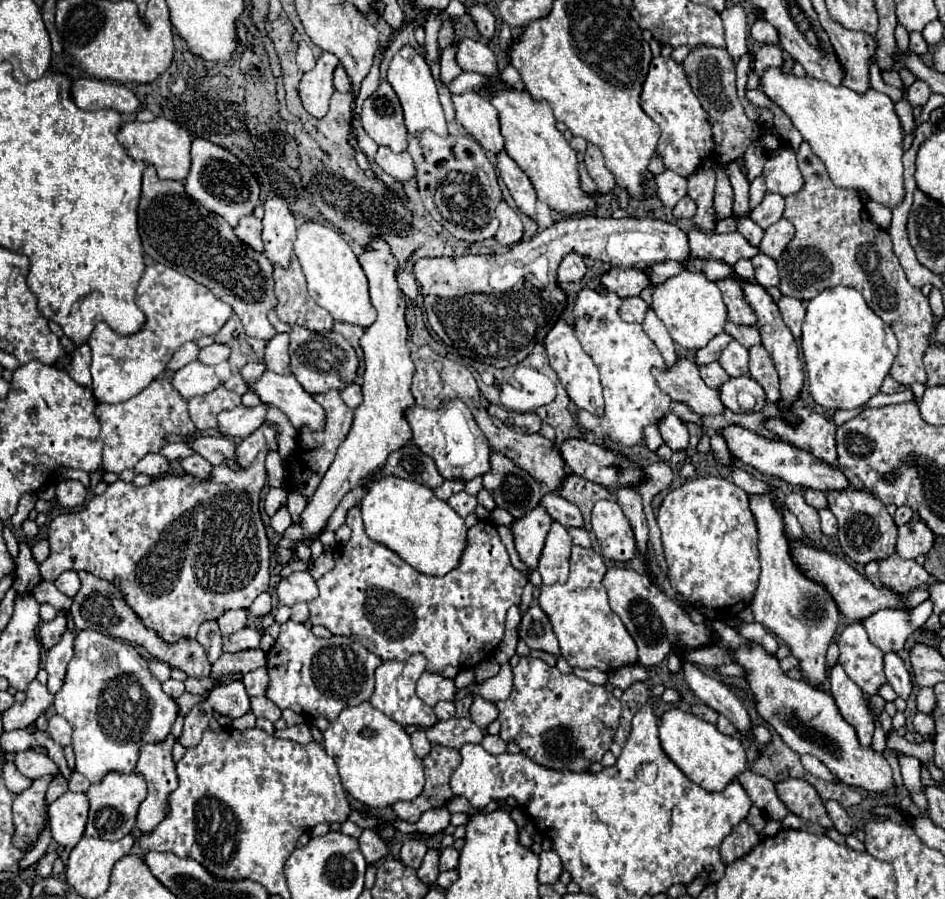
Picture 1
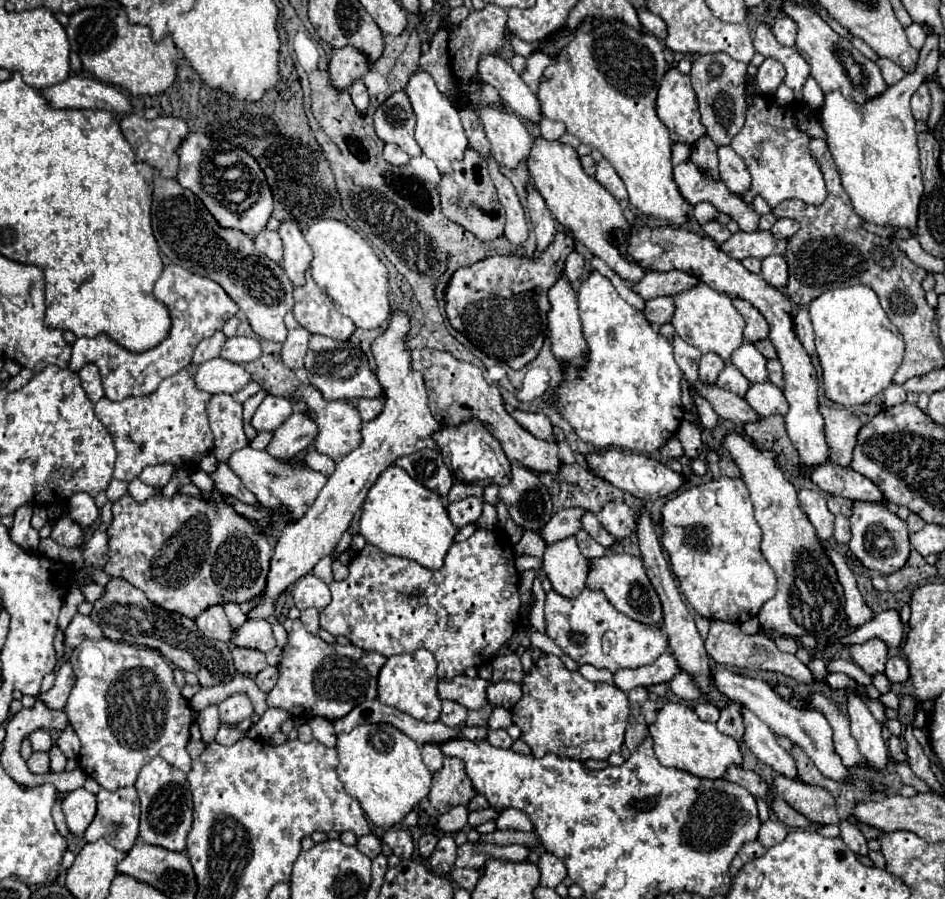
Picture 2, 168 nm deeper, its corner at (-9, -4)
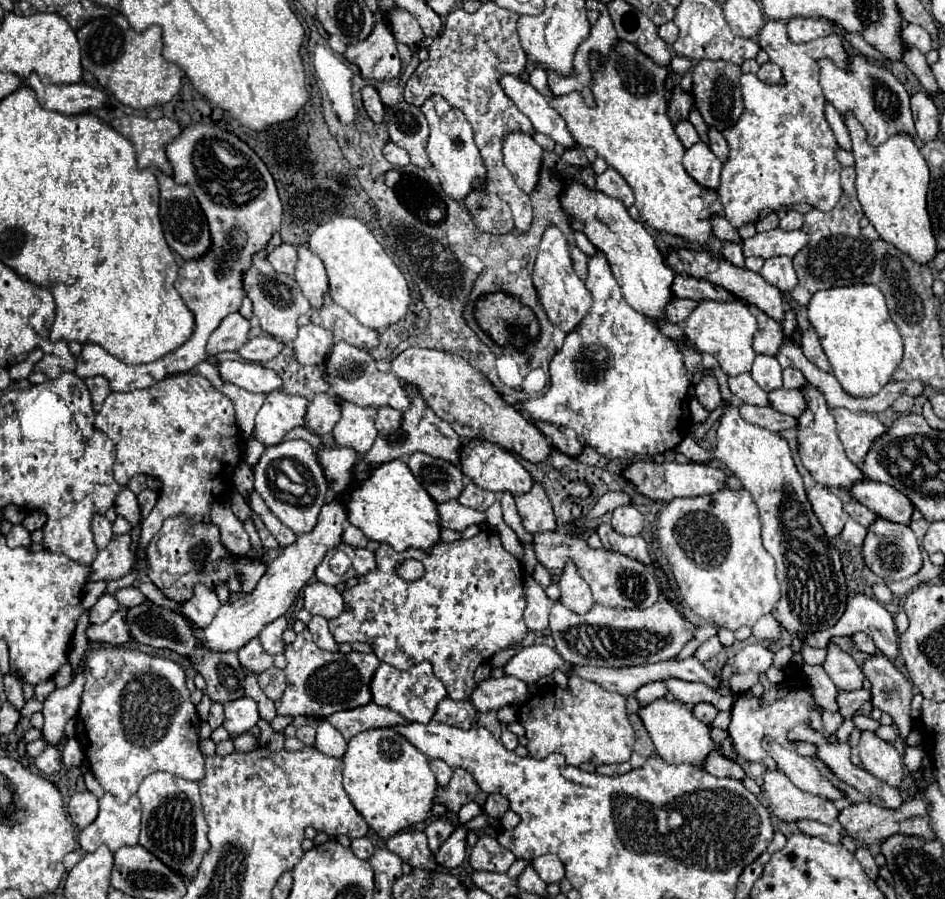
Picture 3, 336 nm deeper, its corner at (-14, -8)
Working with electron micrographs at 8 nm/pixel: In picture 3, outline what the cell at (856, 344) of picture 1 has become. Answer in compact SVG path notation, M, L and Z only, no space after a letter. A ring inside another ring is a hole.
M862 284L862 286L840 286L840 288L820 290L812 296L812 300L808 304L808 318L810 318L810 324L814 326L814 330L818 332L820 344L832 364L834 376L838 378L840 386L852 398L870 398L870 396L878 394L882 390L882 386L886 386L886 382L892 380L894 370L902 362L904 346L902 346L902 338L898 334L898 328L892 322L892 316L886 308L884 294L876 286Z

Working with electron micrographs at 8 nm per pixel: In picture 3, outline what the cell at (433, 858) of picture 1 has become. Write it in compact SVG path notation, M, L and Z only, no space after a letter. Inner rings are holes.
M458 826L454 834L436 852L436 862L438 866L452 870L460 866L464 858L466 858L466 826Z

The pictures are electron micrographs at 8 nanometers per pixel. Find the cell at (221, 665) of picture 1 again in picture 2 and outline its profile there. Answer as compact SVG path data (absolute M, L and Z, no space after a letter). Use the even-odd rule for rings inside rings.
M231 646L231 654L235 660L235 668L241 674L247 674L251 678L255 678L265 666L265 654L253 648L239 648L239 646Z

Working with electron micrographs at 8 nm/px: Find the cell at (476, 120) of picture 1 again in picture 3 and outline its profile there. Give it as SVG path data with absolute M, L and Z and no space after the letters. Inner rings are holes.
M510 132L502 142L502 154L506 168L514 176L516 184L530 194L538 182L538 170L542 160L542 148L530 134Z

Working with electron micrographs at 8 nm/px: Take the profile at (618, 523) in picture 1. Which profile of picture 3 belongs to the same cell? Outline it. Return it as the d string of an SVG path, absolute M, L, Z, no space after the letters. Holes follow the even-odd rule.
M618 506L612 514L612 528L622 536L638 536L642 530L642 514L632 506Z

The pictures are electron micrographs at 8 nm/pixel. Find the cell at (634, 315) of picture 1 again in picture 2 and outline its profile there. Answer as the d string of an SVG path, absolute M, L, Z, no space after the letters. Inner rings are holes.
M661 296L661 298L647 300L645 318L647 318L651 324L661 326L661 324L671 322L673 312L675 312L675 298L673 298L673 296Z

